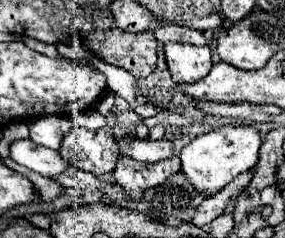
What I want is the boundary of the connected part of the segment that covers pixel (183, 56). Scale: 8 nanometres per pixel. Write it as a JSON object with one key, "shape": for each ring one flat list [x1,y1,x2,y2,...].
{"shape":[[165,42,165,60,175,82,195,82,209,74,209,46]]}

